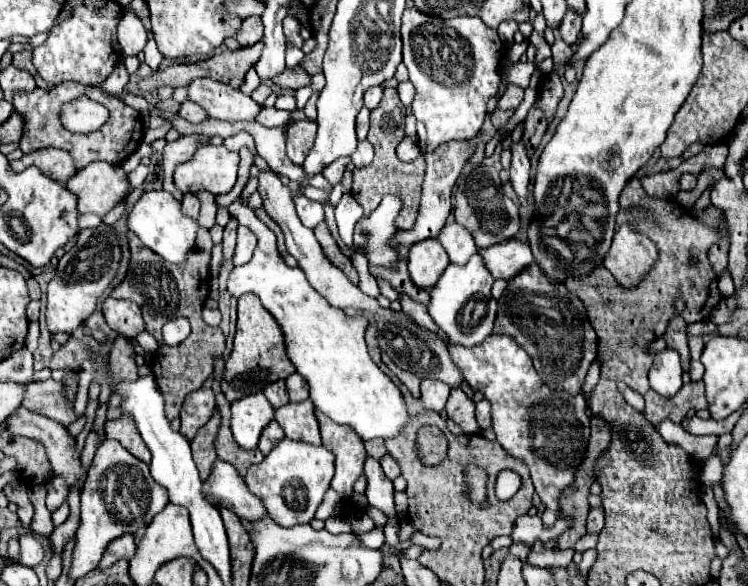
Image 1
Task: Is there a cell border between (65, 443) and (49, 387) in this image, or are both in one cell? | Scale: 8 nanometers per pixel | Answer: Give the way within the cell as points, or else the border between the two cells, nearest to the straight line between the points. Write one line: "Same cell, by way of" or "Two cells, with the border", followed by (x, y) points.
Two cells, with the border (21, 406), (68, 426)

